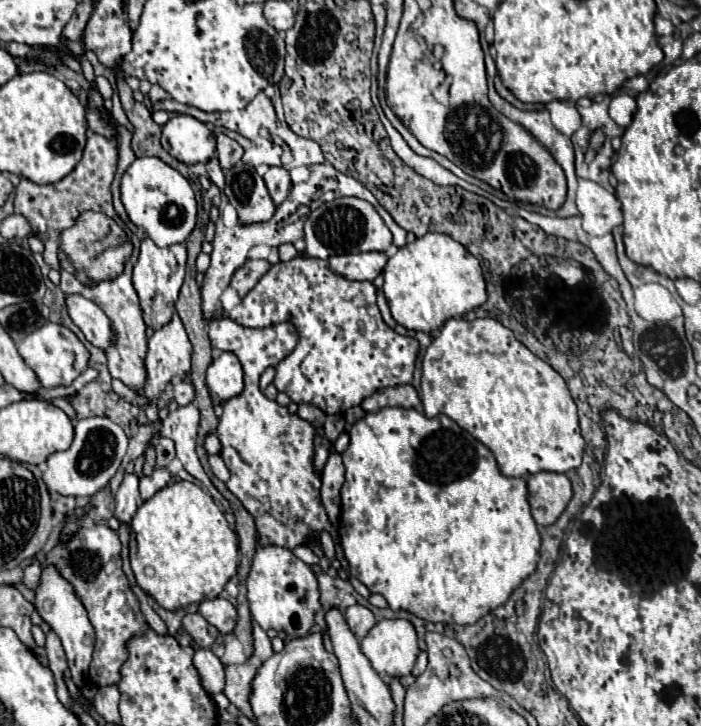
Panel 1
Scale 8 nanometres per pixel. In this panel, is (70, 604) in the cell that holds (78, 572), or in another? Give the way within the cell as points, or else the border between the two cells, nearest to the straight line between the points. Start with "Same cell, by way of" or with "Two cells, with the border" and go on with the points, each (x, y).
Two cells, with the border (43, 568), (48, 565), (55, 565), (60, 575), (74, 586), (76, 595), (82, 600), (88, 612), (90, 623), (95, 629), (93, 654)

